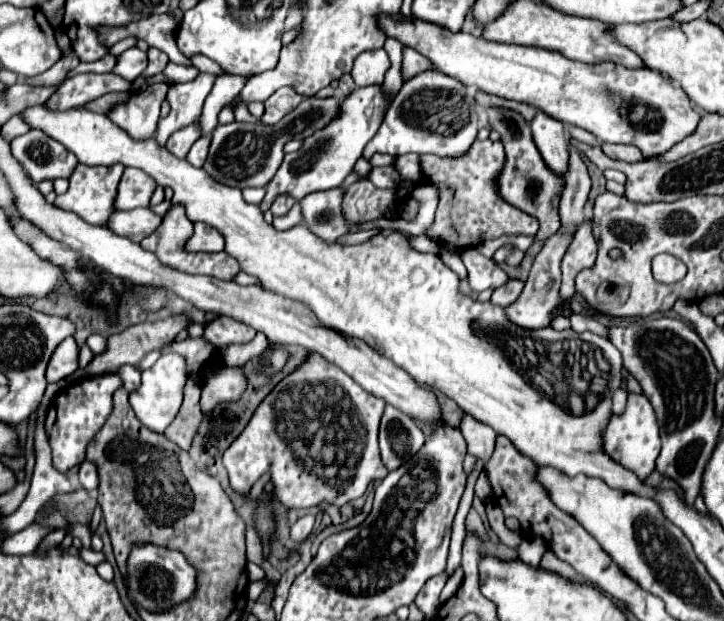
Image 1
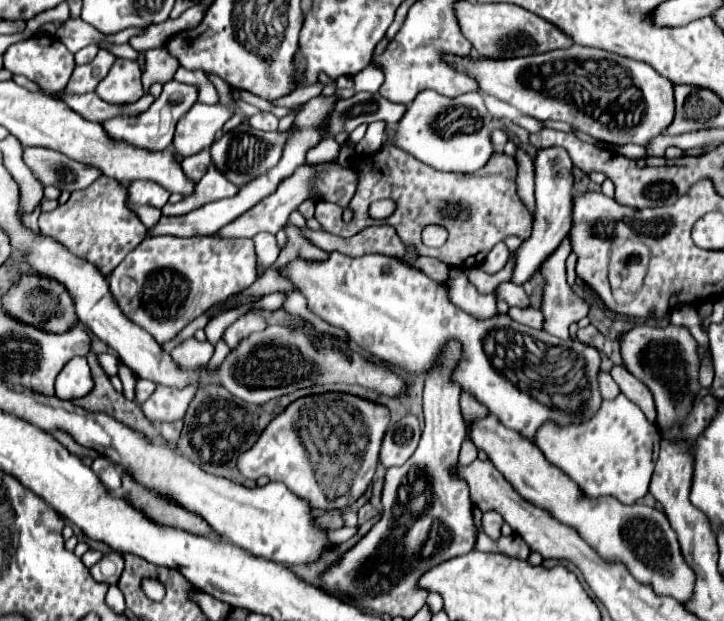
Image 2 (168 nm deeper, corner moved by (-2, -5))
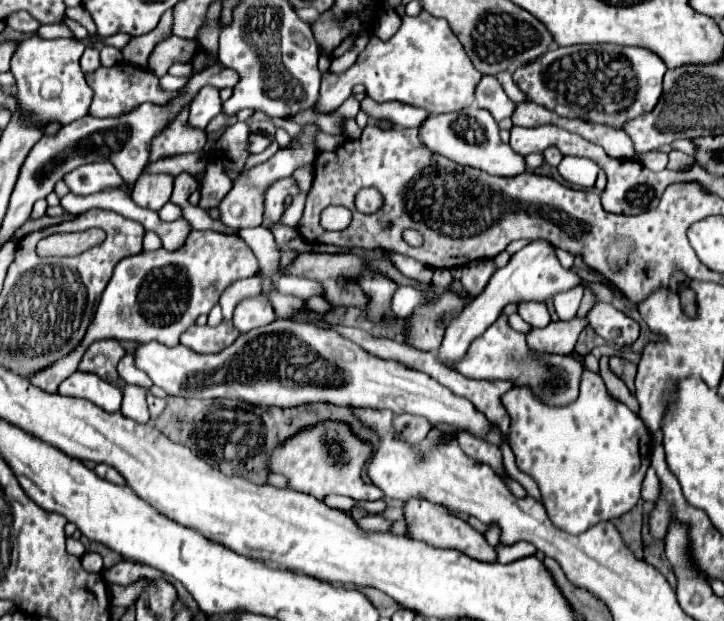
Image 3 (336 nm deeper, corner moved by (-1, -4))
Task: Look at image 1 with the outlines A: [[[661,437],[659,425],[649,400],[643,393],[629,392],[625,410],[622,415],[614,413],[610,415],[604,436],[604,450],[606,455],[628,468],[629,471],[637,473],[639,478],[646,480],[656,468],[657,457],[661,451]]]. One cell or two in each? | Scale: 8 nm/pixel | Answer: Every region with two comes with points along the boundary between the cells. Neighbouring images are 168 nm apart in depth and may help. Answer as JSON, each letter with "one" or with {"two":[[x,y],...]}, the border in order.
{"A":"one"}

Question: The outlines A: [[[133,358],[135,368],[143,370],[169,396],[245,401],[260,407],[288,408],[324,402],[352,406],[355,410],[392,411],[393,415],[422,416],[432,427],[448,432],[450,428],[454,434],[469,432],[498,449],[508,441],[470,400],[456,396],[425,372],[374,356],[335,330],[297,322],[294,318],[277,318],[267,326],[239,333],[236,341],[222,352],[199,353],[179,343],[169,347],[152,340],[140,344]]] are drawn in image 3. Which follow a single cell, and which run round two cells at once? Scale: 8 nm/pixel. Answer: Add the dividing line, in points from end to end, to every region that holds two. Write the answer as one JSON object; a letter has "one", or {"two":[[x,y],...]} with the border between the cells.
{"A":"one"}

